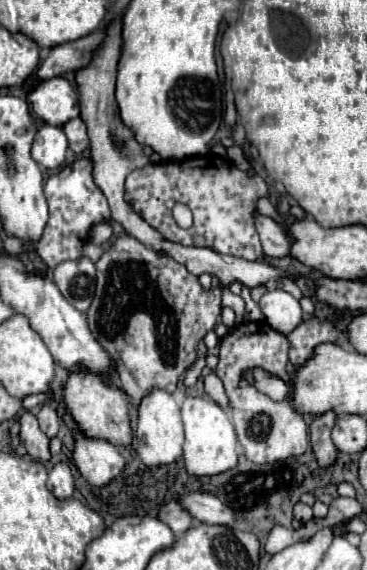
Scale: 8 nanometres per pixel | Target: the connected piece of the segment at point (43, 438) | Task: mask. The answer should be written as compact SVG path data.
M23 411L21 415L21 443L25 445L27 453L31 459L47 463L51 459L51 451L49 451L49 437L39 429L37 425L37 417L29 411Z

